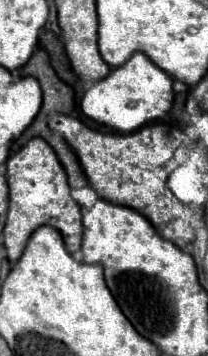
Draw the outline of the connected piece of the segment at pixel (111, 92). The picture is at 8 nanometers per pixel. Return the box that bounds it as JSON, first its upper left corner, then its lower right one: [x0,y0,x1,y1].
[81,52,173,132]

